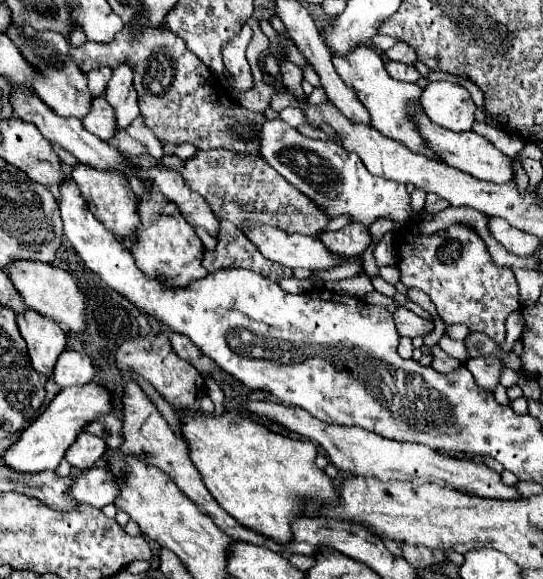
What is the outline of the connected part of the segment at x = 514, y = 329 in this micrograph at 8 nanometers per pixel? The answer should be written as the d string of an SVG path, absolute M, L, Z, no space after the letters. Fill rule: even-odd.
M520 309L512 311L510 317L506 319L506 341L502 343L504 351L512 351L514 343L520 339L520 333L524 329L524 315Z

